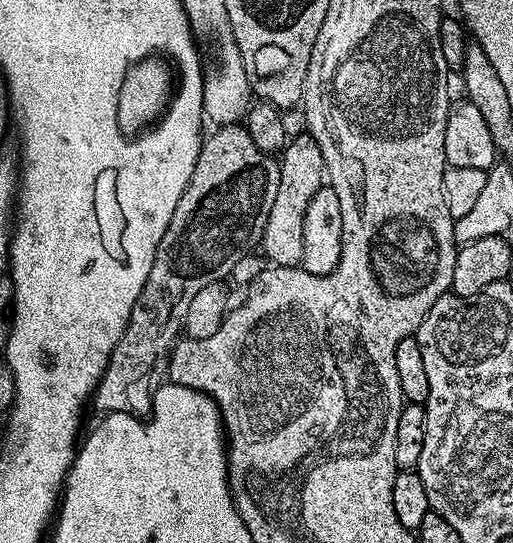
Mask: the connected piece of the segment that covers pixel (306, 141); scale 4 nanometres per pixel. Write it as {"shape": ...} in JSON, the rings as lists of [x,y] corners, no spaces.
{"shape":[[[301,132],[285,145],[279,155],[280,179],[278,193],[274,195],[274,204],[270,207],[270,216],[266,216],[266,228],[260,237],[259,249],[269,258],[272,266],[299,267],[302,260],[302,228],[306,220],[306,208],[318,192],[318,188],[325,185],[324,161],[322,148],[313,140],[312,135]]]}

